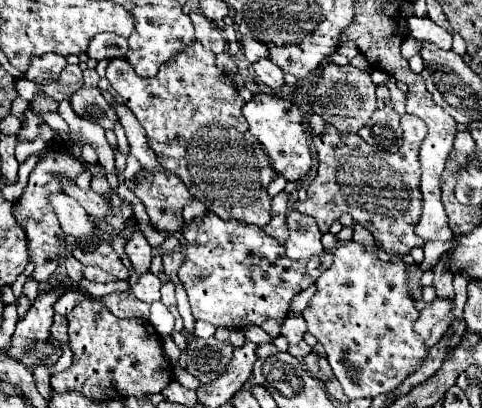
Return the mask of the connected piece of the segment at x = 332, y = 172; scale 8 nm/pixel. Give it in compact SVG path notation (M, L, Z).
M319 114L309 118L307 132L311 134L311 144L317 150L319 166L315 180L307 188L307 200L295 202L299 212L313 216L323 234L341 214L347 212L359 226L373 234L375 242L383 246L389 256L409 254L411 248L425 244L425 240L415 234L415 226L421 214L421 168L417 154L427 134L425 122L421 118L403 114L405 140L395 154L377 154L357 134L339 132Z

